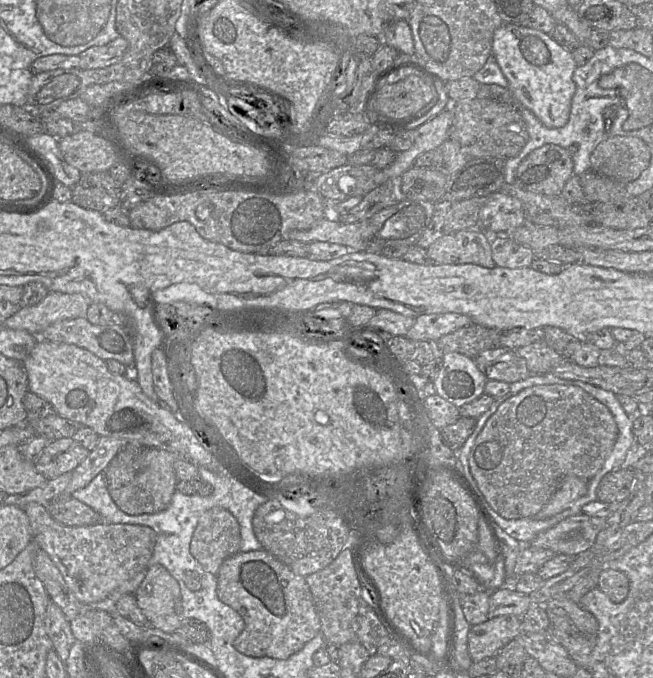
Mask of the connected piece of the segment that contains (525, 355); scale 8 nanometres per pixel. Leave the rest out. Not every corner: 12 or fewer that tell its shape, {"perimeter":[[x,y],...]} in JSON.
{"perimeter":[[545,342],[516,351],[531,374],[548,373],[570,360]]}

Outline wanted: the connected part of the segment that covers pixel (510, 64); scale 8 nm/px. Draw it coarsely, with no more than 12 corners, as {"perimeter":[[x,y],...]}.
{"perimeter":[[503,23],[492,55],[519,104],[567,124],[572,52],[541,31]]}

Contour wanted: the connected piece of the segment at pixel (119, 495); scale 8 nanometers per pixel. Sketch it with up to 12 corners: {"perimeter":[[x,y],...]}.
{"perimeter":[[144,448],[128,484],[108,488],[128,515],[165,510],[179,455]]}

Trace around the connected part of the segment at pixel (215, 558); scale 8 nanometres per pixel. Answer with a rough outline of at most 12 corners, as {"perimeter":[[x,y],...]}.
{"perimeter":[[214,507],[200,516],[190,552],[217,576],[240,552],[236,518]]}

